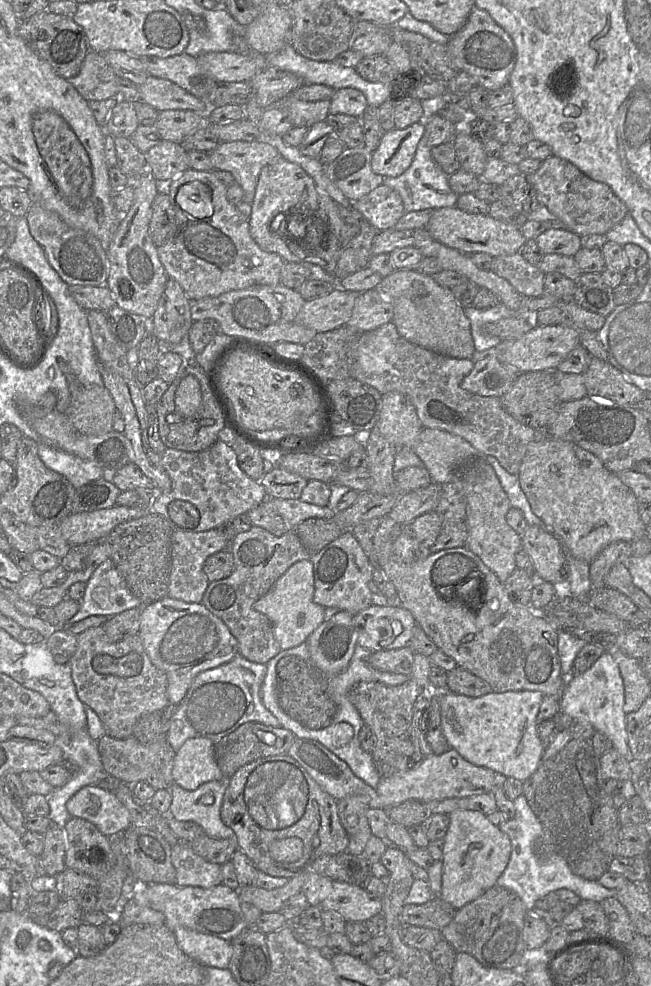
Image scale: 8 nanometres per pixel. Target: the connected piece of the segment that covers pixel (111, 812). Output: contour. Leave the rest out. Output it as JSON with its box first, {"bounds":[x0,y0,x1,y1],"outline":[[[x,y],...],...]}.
{"bounds":[66,785,131,837],"outline":[[[88,785],[76,792],[66,803],[71,817],[85,819],[109,837],[131,826],[127,808],[112,791]]]}

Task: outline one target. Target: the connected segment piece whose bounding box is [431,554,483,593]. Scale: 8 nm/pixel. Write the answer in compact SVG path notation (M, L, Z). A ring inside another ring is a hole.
M460 554L447 555L440 558L434 565L431 573L433 586L439 590L454 593L453 585L464 579L471 572L483 575L477 571L475 563Z

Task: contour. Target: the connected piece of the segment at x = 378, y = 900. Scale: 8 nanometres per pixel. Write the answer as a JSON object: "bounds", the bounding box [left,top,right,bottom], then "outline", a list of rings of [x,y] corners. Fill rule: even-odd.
{"bounds":[321,881,382,922],"outline":[[[333,881],[332,890],[321,902],[322,909],[339,913],[347,922],[365,922],[382,913],[382,898],[365,888],[341,881]]]}

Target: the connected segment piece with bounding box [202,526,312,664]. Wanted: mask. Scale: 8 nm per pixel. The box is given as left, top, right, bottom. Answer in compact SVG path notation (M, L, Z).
M257 526L235 535L229 549L234 558L234 569L228 577L209 583L202 604L229 628L237 640L240 656L250 662L266 664L280 653L281 647L275 639L273 624L264 614L254 609L254 603L264 596L294 563L309 560L312 554L303 546L294 530L282 536L275 536Z

